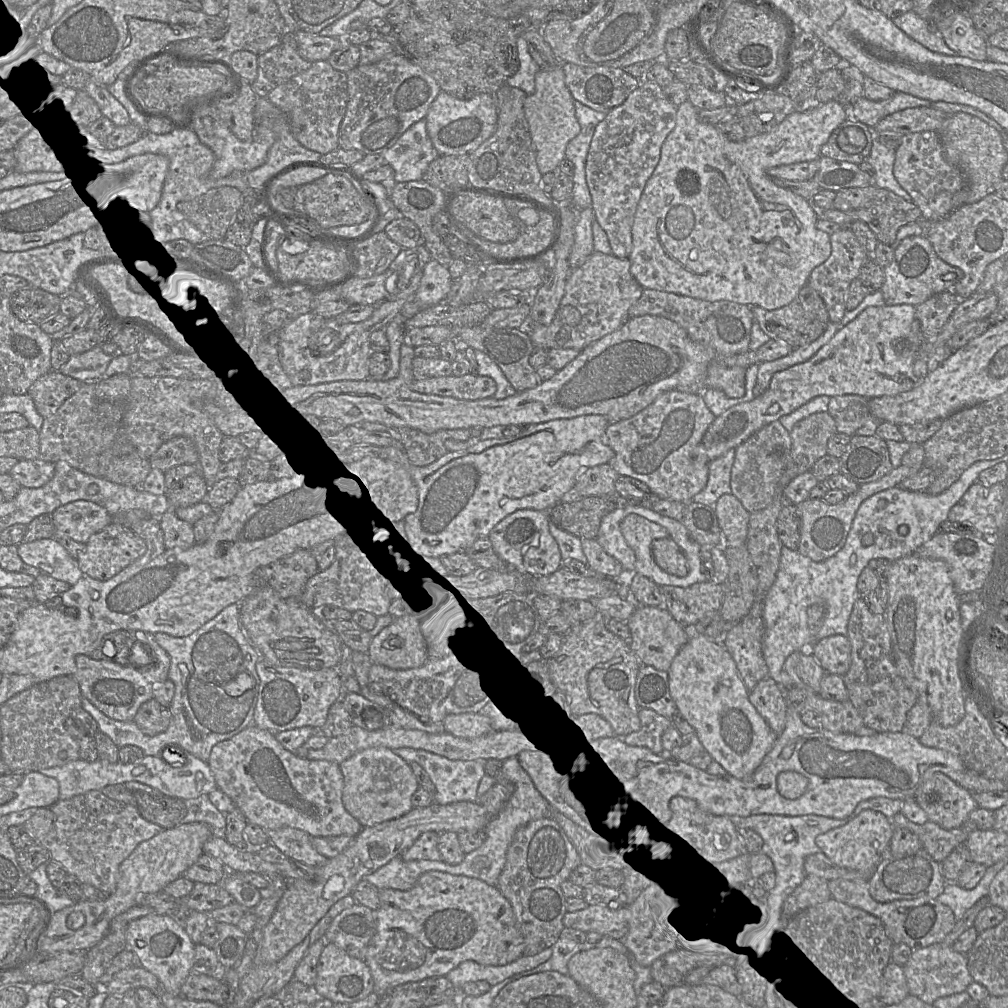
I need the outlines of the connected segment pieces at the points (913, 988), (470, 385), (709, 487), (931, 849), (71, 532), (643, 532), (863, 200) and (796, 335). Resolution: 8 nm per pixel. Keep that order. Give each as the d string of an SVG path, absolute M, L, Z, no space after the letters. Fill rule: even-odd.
M942 942L913 950L903 970L909 993L928 1004L933 1004L938 998L965 991L973 981L968 970L967 955L955 951L951 946L944 945Z
M466 374L459 377L451 375L414 380L411 383L411 389L429 395L479 400L493 397L497 386L489 376Z
M736 448L729 449L723 456L710 461L708 481L703 490L691 502L715 507L722 495L732 494L731 472L735 461Z
M901 813L890 820L893 826L906 828L917 835L922 848L938 863L946 859L955 847L964 843L971 831L965 826L946 830L930 820L922 825L915 824Z
M89 500L62 505L53 512L54 538L70 538L85 544L95 533L113 521L108 511Z
M630 514L621 522L620 530L625 541L635 553L636 567L641 570L640 574L658 586L670 586L672 584L680 588L687 588L693 584L707 581L702 572L701 560L699 560L699 569L696 565L696 574L693 571L688 578L679 578L668 574L655 563L651 552L653 541L670 537L663 526L639 515ZM686 582L687 584L683 584Z
M874 184L837 191L833 208L848 214L853 220L865 222L874 232L877 240L888 245L893 244L902 226L921 219L921 211L913 201L907 201L891 190L879 188Z
M809 284L802 287L793 301L779 309L766 310L760 306L750 307L754 321L757 321L760 328L770 339L786 342L794 349L807 346L816 340L824 333L830 322L829 313L823 299Z

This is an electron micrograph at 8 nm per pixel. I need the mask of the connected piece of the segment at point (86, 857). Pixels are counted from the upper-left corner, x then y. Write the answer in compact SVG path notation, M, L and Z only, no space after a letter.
M91 790L70 799L58 800L51 807L54 822L49 833L39 842L68 874L77 877L106 895L116 888L120 864L143 841L154 837L163 828L139 813L135 805L106 796L101 790Z

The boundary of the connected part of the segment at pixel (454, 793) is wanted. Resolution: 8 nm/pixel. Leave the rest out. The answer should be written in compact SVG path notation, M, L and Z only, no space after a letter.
M398 748L395 754L407 763L420 764L435 786L434 801L439 805L446 805L460 801L477 801L478 787L481 779L486 775L486 760L452 760L430 751L414 748Z

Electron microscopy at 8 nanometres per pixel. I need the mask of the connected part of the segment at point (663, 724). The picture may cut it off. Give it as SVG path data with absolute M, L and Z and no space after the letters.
M646 708L639 709L639 718L640 729L624 736L624 742L630 746L648 748L657 755L665 754L661 738L663 733L673 725L672 720Z

